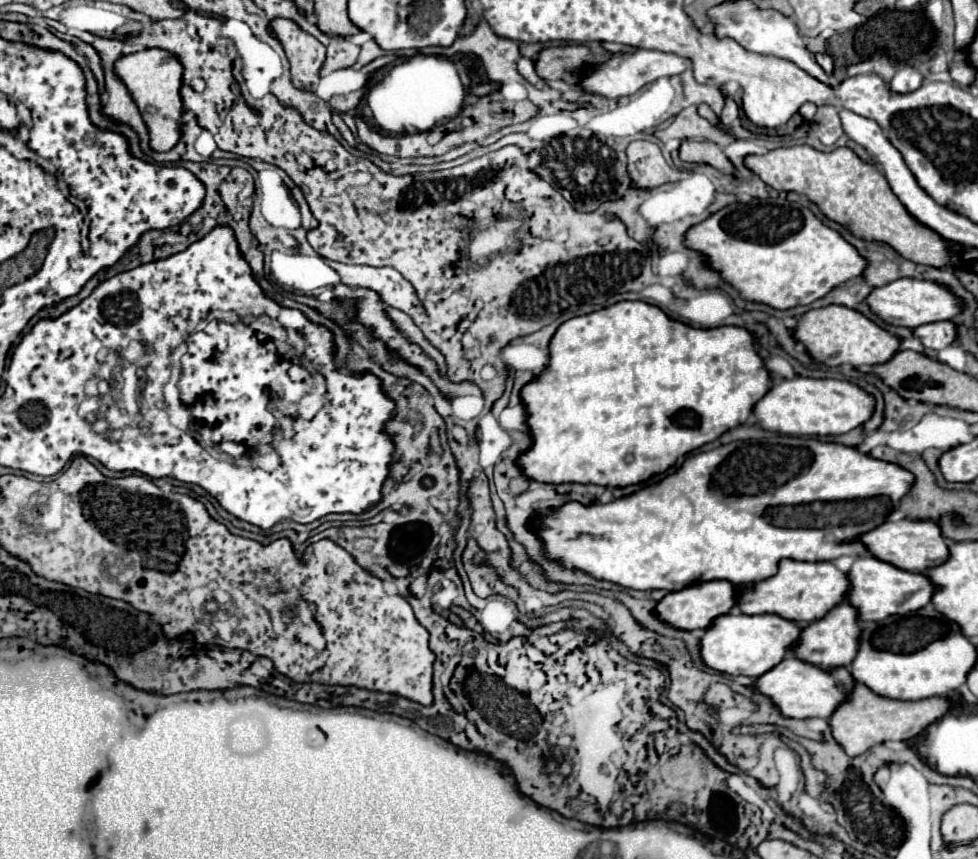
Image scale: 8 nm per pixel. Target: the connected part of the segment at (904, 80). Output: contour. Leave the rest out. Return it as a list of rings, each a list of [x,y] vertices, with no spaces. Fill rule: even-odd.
[[[906,66],[892,78],[890,88],[894,92],[912,92],[912,90],[920,88],[922,82],[924,82],[924,74],[914,66]]]

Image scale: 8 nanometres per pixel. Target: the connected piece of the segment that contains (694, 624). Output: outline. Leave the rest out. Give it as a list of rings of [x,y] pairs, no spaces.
[[[714,580],[714,582],[704,582],[704,584],[694,584],[692,588],[684,588],[680,592],[670,592],[666,594],[658,606],[658,618],[664,620],[666,624],[680,628],[680,630],[706,630],[712,626],[712,622],[728,614],[736,606],[736,598],[740,596],[740,588],[728,580]]]

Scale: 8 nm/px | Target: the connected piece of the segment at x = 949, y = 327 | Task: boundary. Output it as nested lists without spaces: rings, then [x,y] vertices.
[[[936,322],[936,324],[922,324],[914,328],[914,336],[926,346],[934,350],[944,350],[954,344],[958,336],[958,326],[954,322]]]

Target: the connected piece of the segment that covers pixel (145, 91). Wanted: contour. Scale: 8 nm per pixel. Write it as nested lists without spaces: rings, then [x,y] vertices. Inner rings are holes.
[[[146,48],[142,52],[122,56],[114,64],[114,70],[124,80],[124,84],[128,84],[128,90],[132,92],[132,96],[136,96],[136,104],[140,104],[140,112],[144,112],[144,122],[150,128],[150,146],[158,152],[172,150],[182,138],[180,122],[184,114],[184,104],[180,96],[184,74],[182,62],[168,50]]]

